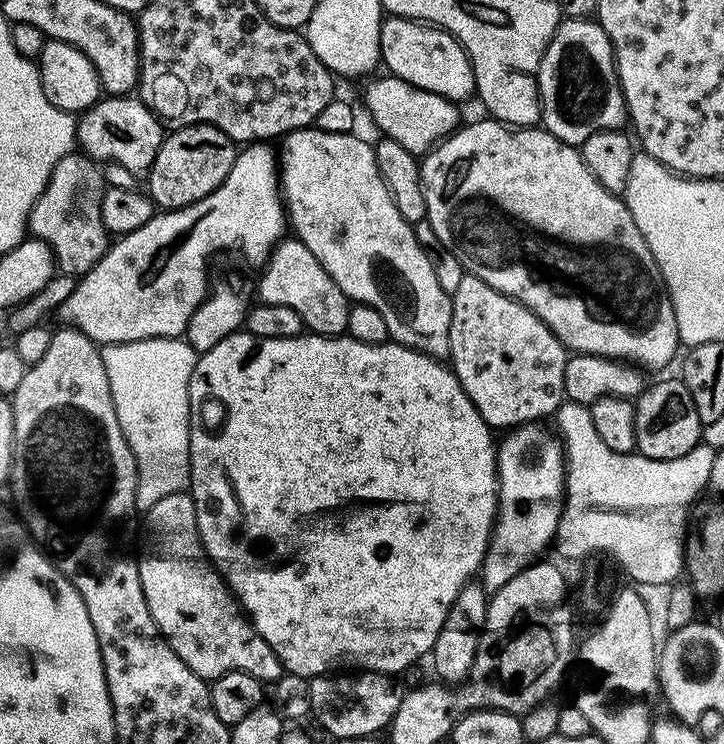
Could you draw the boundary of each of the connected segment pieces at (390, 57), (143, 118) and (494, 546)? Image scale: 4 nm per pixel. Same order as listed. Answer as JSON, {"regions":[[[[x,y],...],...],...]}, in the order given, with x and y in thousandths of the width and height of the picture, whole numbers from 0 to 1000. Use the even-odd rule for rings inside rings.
{"regions":[[[[537,20],[525,28],[525,78],[540,101],[626,137],[657,129],[657,106],[644,67],[613,39]]],[[[145,128],[133,136],[105,164],[105,191],[115,208],[144,220],[174,223],[189,239],[207,228],[229,181],[215,152],[186,128]],[[116,198],[116,199],[115,199]]],[[[744,569],[720,570],[689,593],[685,605],[685,640],[691,644],[691,677],[685,681],[685,707],[680,727],[660,770],[670,797],[688,794],[704,777],[742,757],[751,735],[768,724],[771,702],[779,684],[779,599],[767,579],[756,581]]]]}

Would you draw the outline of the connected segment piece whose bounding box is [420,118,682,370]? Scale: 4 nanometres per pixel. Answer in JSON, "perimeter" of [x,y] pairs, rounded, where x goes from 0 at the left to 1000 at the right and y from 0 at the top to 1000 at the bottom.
{"perimeter":[[[667,160],[631,172],[623,183],[608,190],[593,204],[584,206],[580,215],[580,238],[588,261],[588,294],[594,304],[599,304],[605,325],[610,325],[610,331],[616,331],[616,336],[622,336],[622,341],[633,347],[645,370],[666,374],[671,384],[682,384],[682,390],[710,401],[717,409],[732,415],[744,430],[754,433],[754,438],[760,438],[762,448],[778,460],[786,474],[802,473],[836,478],[844,484],[860,484],[890,497],[917,495],[928,483],[932,485],[942,464],[928,402],[923,399],[923,388],[917,386],[909,352],[903,352],[903,341],[898,341],[898,331],[892,331],[892,320],[887,320],[887,309],[881,309],[866,274],[852,259],[837,255],[837,250],[831,250],[826,239],[820,239],[815,223],[809,223],[791,195],[779,194],[750,171],[709,172],[704,167],[695,167],[692,161]]]}

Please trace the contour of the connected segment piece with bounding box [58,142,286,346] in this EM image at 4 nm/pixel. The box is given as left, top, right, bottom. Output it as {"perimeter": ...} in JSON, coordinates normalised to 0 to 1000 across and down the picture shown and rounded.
{"perimeter":[[[365,191],[333,198],[318,234],[312,234],[301,255],[256,280],[211,288],[202,304],[191,304],[191,309],[164,319],[144,345],[106,375],[102,395],[80,415],[80,425],[88,429],[84,431],[119,449],[134,465],[178,462],[210,457],[214,452],[253,453],[260,429],[290,392],[290,351],[300,340],[333,339],[345,353],[359,358],[394,321],[395,281],[384,235],[384,210],[370,199],[374,198]]]}

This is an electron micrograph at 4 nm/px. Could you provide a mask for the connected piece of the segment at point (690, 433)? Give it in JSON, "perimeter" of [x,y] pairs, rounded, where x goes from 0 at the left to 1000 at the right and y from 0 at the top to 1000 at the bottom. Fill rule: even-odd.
{"perimeter":[[[939,509],[896,515],[890,526],[877,534],[876,542],[876,589],[883,612],[899,618],[942,616],[970,595],[971,586],[967,585],[975,581],[975,573],[970,562],[964,562],[964,550],[959,546],[959,535],[953,535],[953,524],[948,524]]]}

